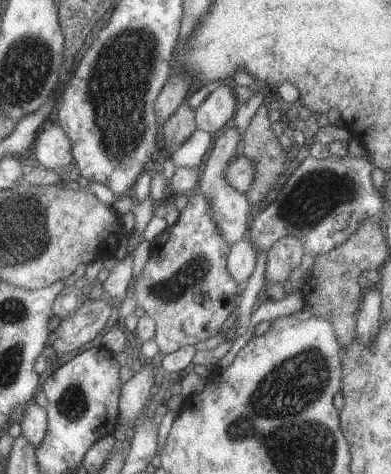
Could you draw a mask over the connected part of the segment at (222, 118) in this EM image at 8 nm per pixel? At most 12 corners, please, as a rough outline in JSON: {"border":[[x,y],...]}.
{"border":[[219,84],[196,110],[212,135],[234,116],[234,88]]}

